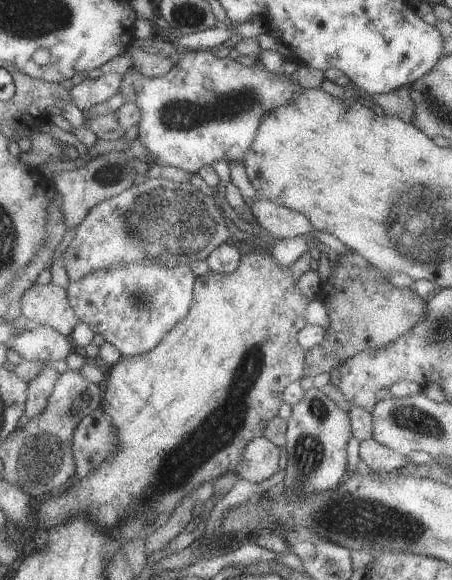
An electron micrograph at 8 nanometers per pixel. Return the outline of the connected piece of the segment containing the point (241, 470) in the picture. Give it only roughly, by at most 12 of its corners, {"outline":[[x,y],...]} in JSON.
{"outline":[[257,437],[236,470],[252,484],[280,470],[280,447]]}

